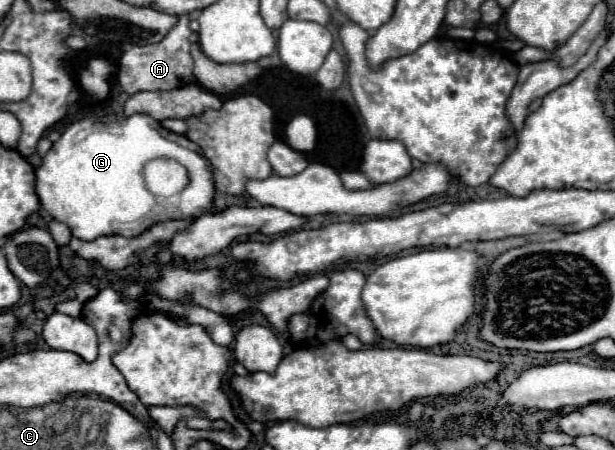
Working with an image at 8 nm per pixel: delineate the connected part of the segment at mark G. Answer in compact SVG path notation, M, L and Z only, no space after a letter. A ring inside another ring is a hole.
M135 114L111 124L91 122L89 118L71 124L37 168L37 194L43 210L67 224L79 240L109 234L137 236L161 220L201 216L211 206L215 192L209 162L201 154L171 142L173 136L155 130L155 122L147 114ZM153 158L175 158L189 170L191 182L177 196L177 204L169 204L169 212L149 194L141 176L143 164Z

